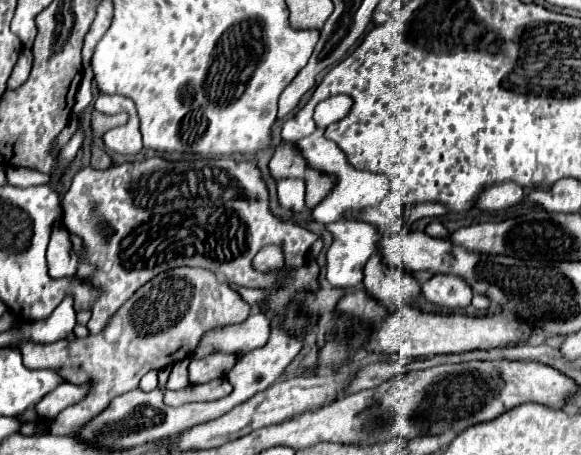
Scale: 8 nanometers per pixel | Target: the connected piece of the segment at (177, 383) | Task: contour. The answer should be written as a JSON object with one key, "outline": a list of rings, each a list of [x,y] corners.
{"outline":[[[186,357],[182,362],[176,362],[166,383],[166,388],[170,390],[183,389],[190,384],[188,376],[188,365],[191,358]]]}

